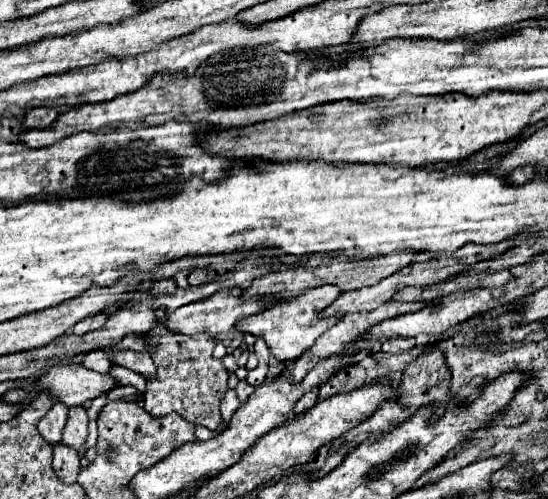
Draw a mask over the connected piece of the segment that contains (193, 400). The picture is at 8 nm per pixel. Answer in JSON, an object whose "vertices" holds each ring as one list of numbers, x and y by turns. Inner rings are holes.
{"vertices":[[157,324,150,335,148,335,150,347,154,351,152,359,158,369,158,375,148,379,146,383,146,393,144,393,144,409,152,417,164,417,168,413,178,413,184,419,188,419,194,425,204,425,208,429,220,427,222,417,220,417,220,401,224,393,228,391,226,379,228,371,224,369,220,359,212,357,214,341,212,337,204,335,180,335,180,333,170,333,166,331,162,324]]}

